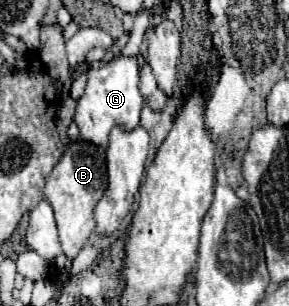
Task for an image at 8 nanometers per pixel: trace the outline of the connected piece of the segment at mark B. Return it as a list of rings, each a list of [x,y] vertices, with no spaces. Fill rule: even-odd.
[[[79,140],[79,142],[71,142],[65,148],[63,158],[47,178],[45,198],[53,206],[57,228],[59,228],[59,242],[61,242],[63,254],[69,260],[73,260],[79,254],[79,250],[83,248],[83,244],[93,232],[93,206],[99,202],[107,186],[105,170],[107,170],[105,150],[91,142]]]

